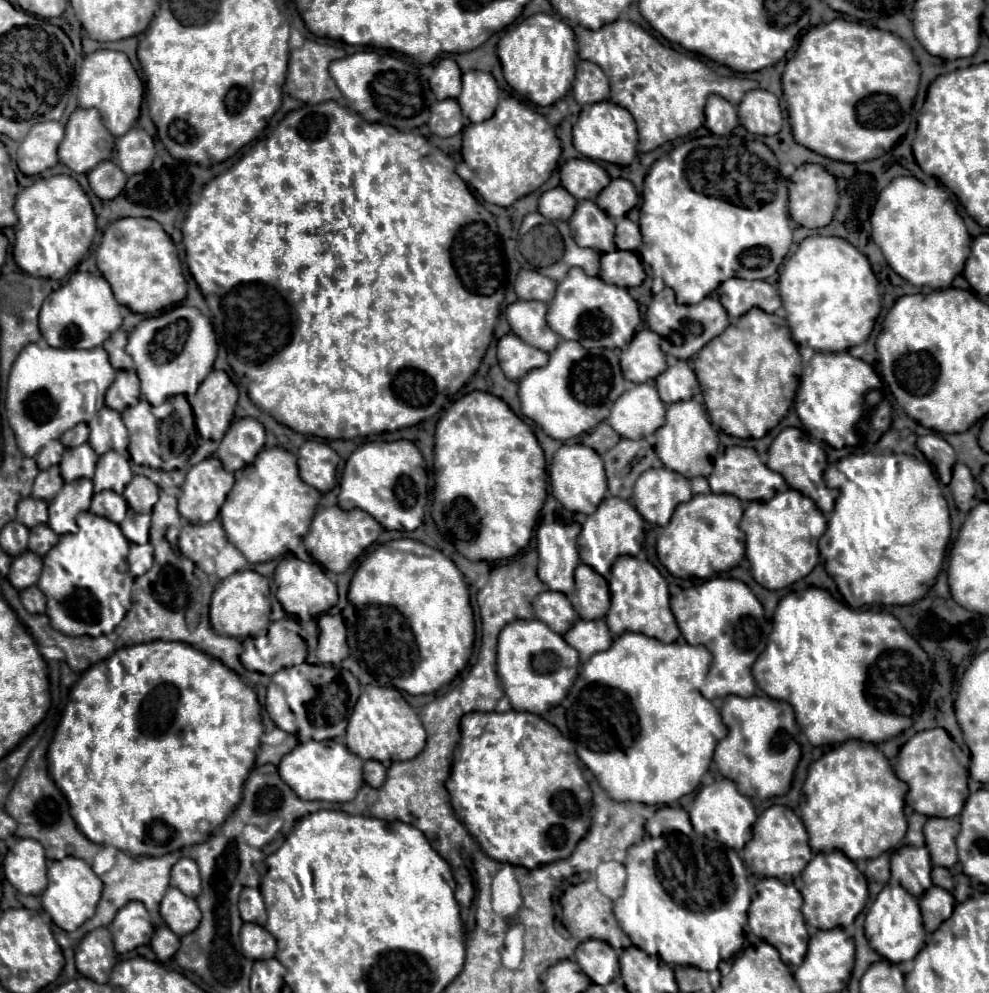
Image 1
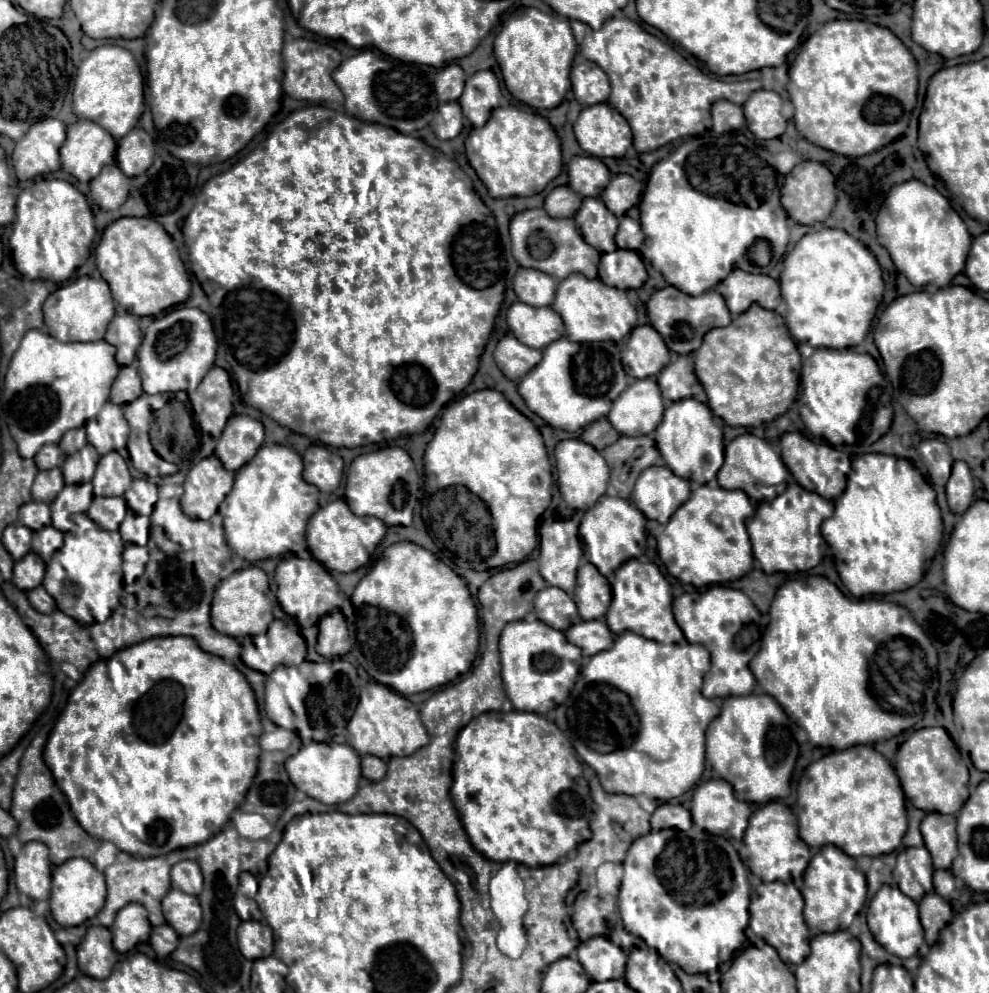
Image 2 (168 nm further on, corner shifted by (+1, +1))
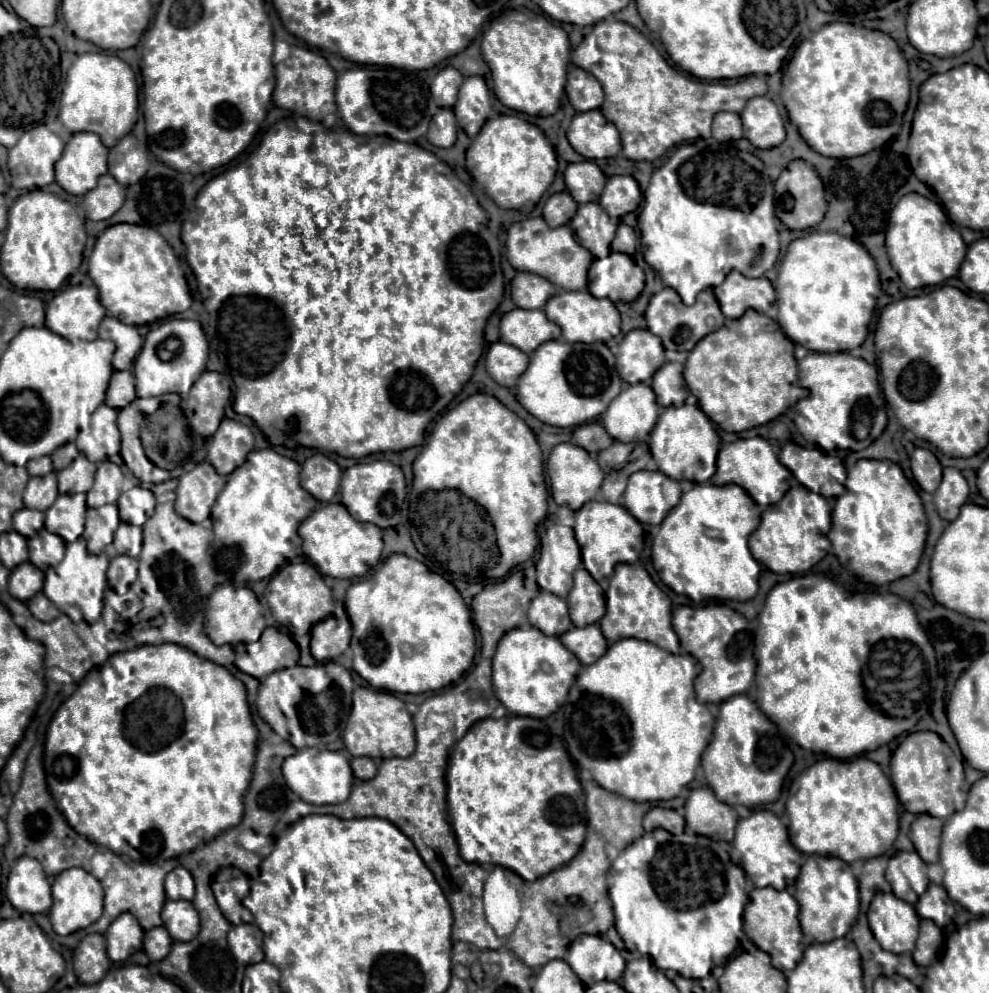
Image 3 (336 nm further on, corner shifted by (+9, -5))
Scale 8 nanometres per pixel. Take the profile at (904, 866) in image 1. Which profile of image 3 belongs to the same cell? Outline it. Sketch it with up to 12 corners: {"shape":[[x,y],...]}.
{"shape":[[896,853],[886,869],[894,895],[914,905],[930,883],[916,853]]}

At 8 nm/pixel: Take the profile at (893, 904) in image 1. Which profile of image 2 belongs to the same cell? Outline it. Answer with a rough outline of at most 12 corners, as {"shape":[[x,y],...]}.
{"shape":[[882,885],[868,927],[902,959],[918,955],[924,931],[918,905]]}

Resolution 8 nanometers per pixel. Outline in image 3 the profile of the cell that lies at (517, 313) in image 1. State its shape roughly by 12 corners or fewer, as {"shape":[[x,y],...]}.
{"shape":[[512,309],[500,321],[500,341],[524,353],[560,327],[542,309]]}

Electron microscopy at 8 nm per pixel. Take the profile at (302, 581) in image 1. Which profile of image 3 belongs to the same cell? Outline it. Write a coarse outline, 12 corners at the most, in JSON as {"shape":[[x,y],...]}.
{"shape":[[288,563],[268,583],[274,619],[306,635],[334,611],[310,563]]}

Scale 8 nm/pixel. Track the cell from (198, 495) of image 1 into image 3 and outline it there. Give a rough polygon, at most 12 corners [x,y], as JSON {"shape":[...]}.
{"shape":[[204,461],[184,473],[176,513],[192,523],[210,517],[226,477]]}

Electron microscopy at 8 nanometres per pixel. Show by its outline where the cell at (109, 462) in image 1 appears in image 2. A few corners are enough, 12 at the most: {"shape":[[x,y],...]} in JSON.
{"shape":[[104,455],[92,485],[100,497],[124,495],[132,485],[126,461]]}

